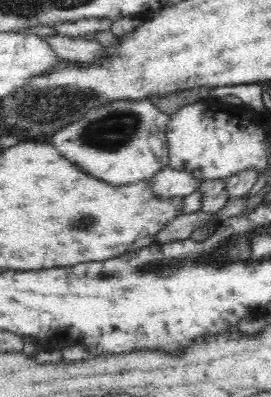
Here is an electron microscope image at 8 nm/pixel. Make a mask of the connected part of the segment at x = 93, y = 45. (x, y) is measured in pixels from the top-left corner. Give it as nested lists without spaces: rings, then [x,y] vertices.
[[[61,34],[43,37],[57,54],[57,57],[73,63],[93,65],[105,55],[105,47],[97,40],[87,40],[83,36],[69,37]]]

